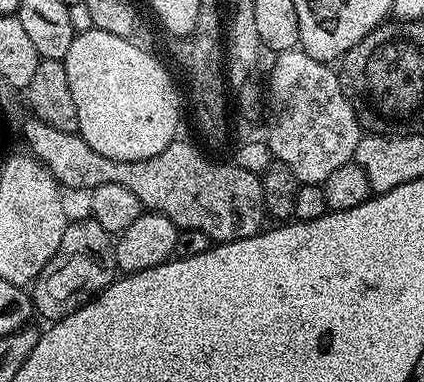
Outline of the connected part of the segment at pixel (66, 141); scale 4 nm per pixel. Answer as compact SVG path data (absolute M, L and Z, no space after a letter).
M28 116L23 125L23 137L32 154L55 176L64 190L90 191L105 183L129 187L137 195L144 210L160 213L179 226L180 230L204 232L215 243L240 241L252 237L264 228L265 210L263 183L260 174L245 171L239 165L214 165L202 157L187 141L176 139L169 147L149 159L118 161L93 151L78 133L57 131L39 117Z

